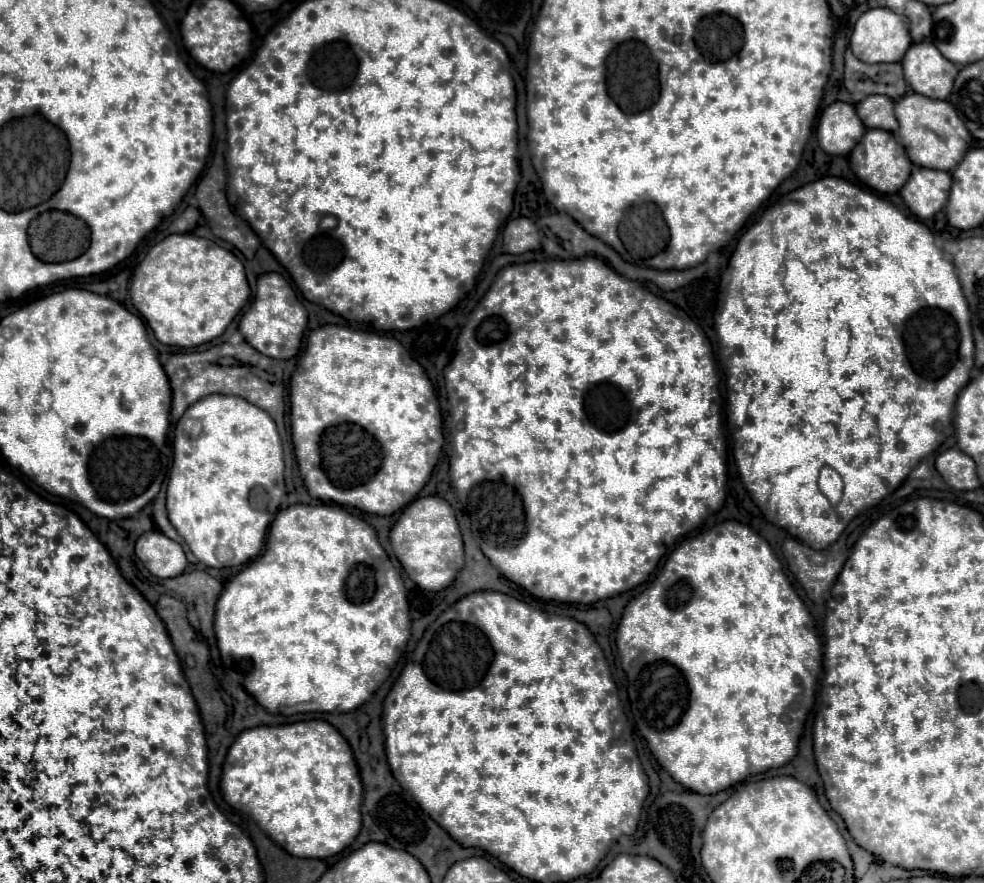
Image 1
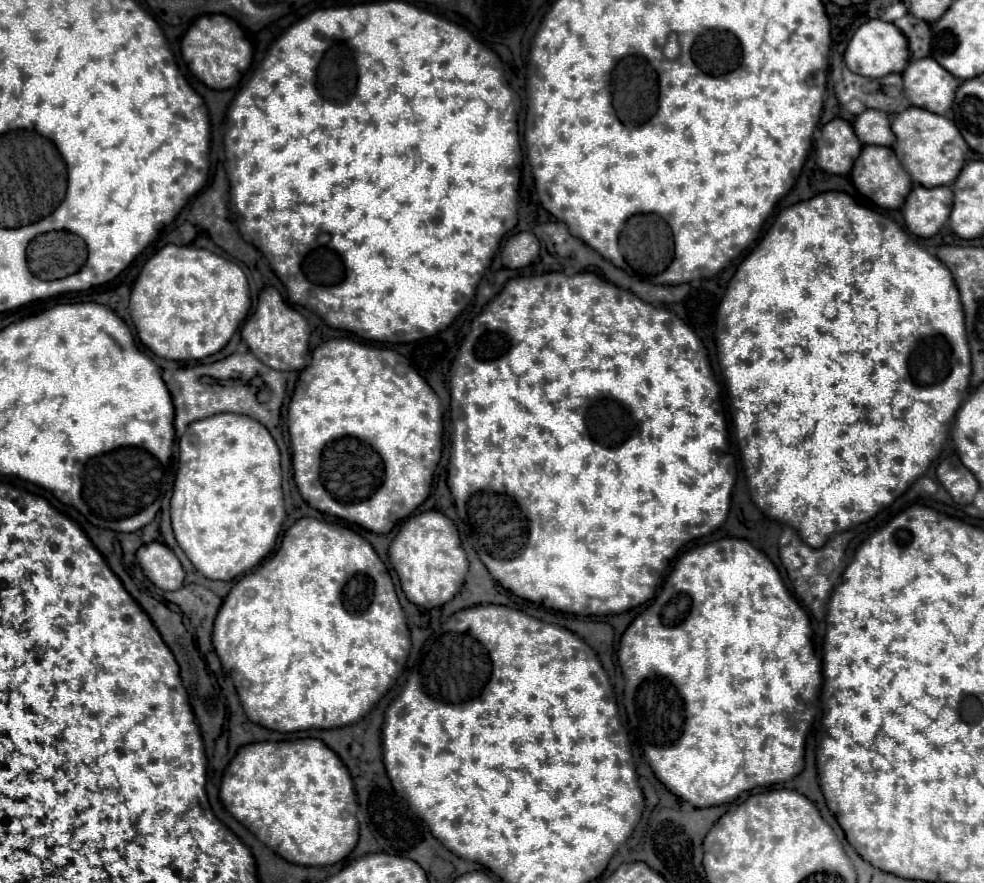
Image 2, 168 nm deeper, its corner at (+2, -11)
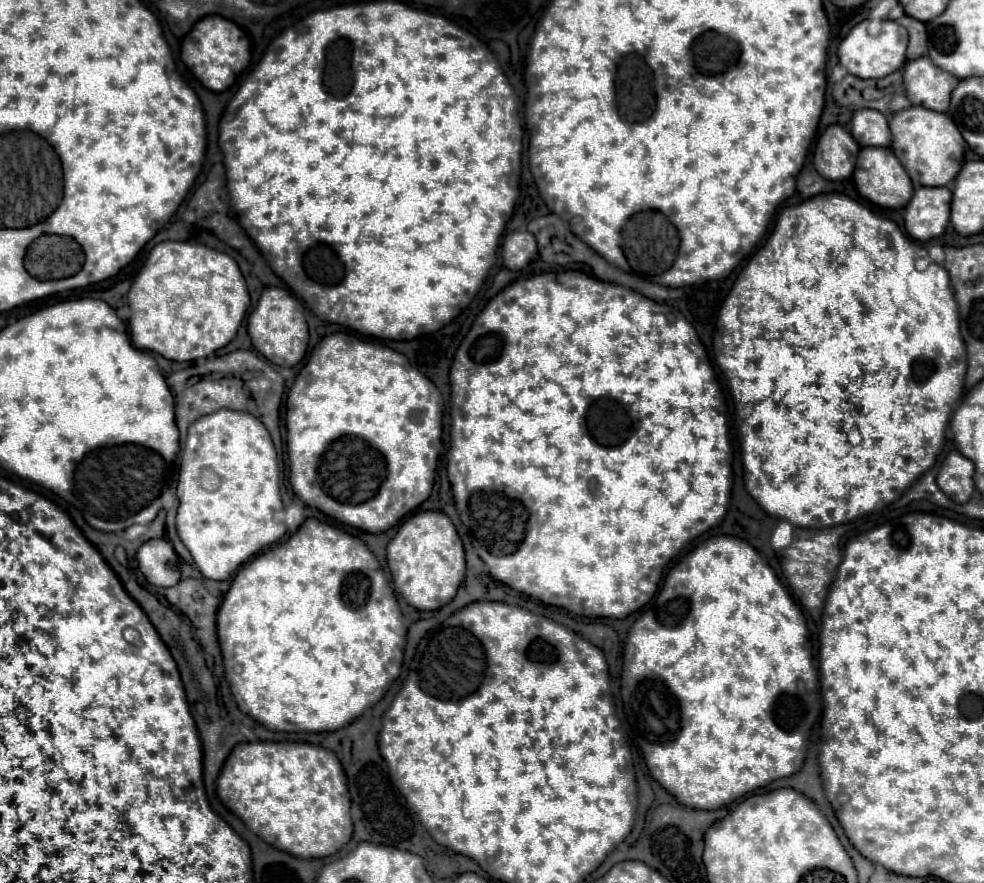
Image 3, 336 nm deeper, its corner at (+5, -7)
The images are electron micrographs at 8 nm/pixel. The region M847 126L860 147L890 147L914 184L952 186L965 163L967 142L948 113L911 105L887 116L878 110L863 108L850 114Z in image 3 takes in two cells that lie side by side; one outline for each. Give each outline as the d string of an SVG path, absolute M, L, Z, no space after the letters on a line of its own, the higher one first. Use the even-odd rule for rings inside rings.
M911 105L888 116L888 119L892 135L889 147L910 175L912 183L929 187L952 186L965 163L964 154L968 147L948 113Z
M856 110L847 126L860 147L889 147L892 141L888 116L878 110Z

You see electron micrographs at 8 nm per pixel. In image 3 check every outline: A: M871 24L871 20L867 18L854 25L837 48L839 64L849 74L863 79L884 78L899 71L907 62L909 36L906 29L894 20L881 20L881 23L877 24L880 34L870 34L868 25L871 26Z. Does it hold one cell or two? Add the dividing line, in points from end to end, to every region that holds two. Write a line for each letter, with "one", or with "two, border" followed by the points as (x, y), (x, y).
A: one

